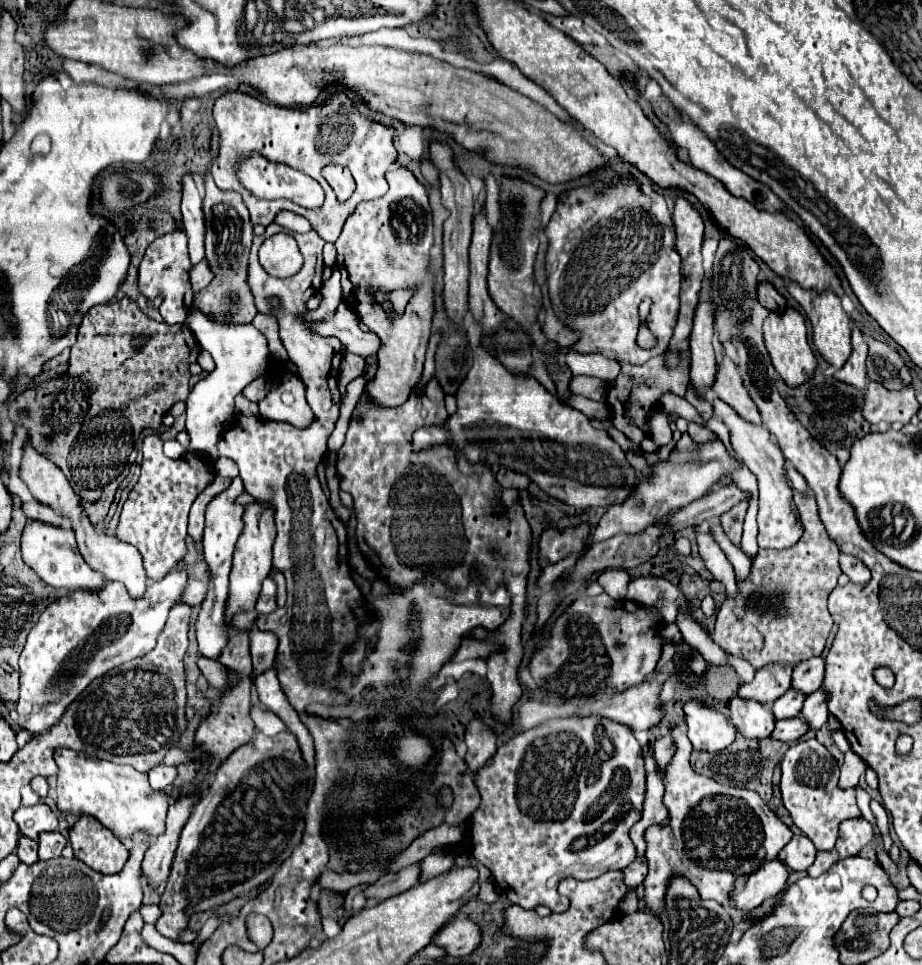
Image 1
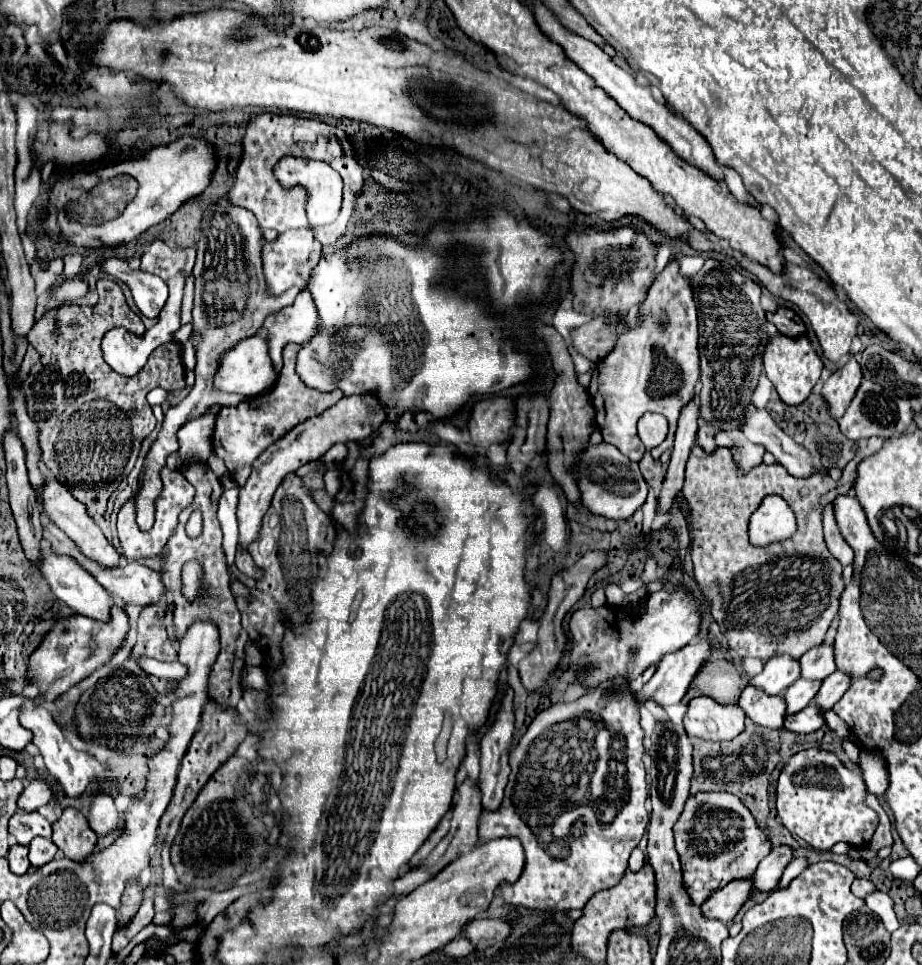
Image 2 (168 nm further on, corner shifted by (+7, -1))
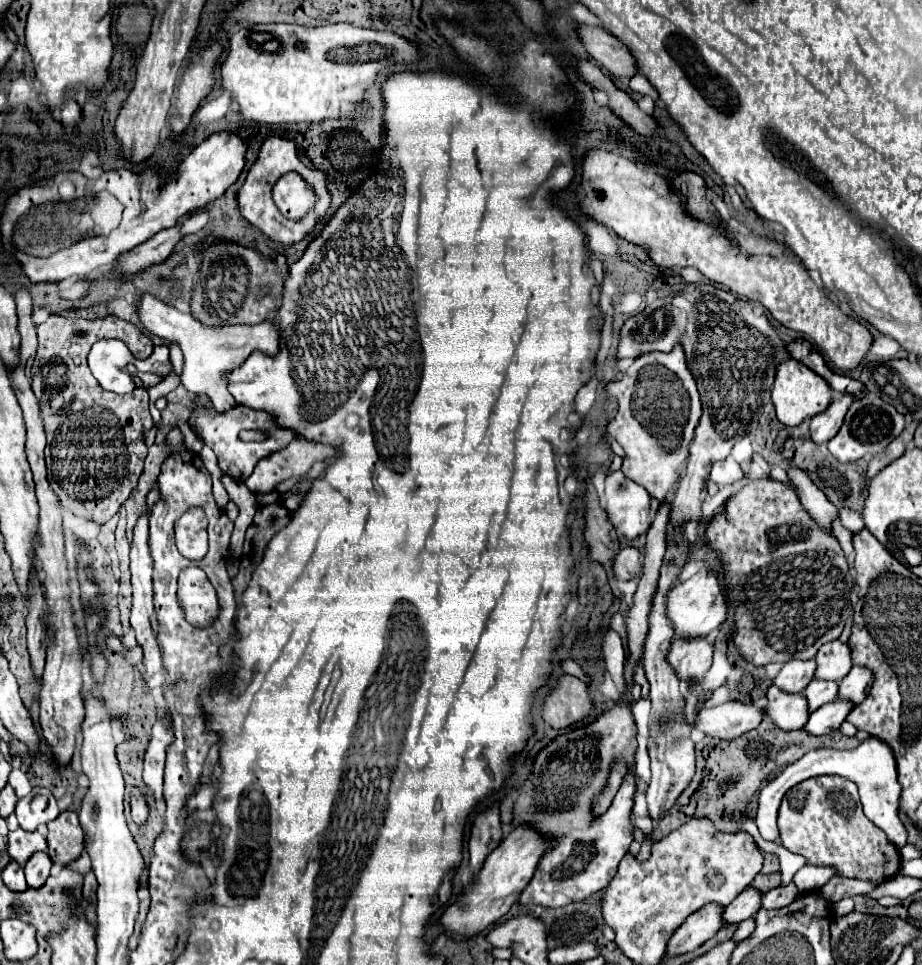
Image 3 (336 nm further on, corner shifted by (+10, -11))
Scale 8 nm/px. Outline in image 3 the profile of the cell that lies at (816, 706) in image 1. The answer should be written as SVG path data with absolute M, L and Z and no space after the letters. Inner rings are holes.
M854 665L852 671L840 681L840 699L852 699L852 703L862 703L870 691L874 673L866 667Z

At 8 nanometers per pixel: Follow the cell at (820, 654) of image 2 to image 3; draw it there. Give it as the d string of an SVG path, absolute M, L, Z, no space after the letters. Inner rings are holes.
M832 641L820 647L816 661L820 663L816 669L816 679L844 679L854 665L850 645L842 641Z

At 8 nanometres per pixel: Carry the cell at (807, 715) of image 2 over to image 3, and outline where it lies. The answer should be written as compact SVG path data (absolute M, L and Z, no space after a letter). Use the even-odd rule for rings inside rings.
M852 701L826 703L824 707L812 711L812 715L810 715L810 719L808 719L804 729L810 731L812 735L826 735L826 733L838 731L852 709L854 709Z

